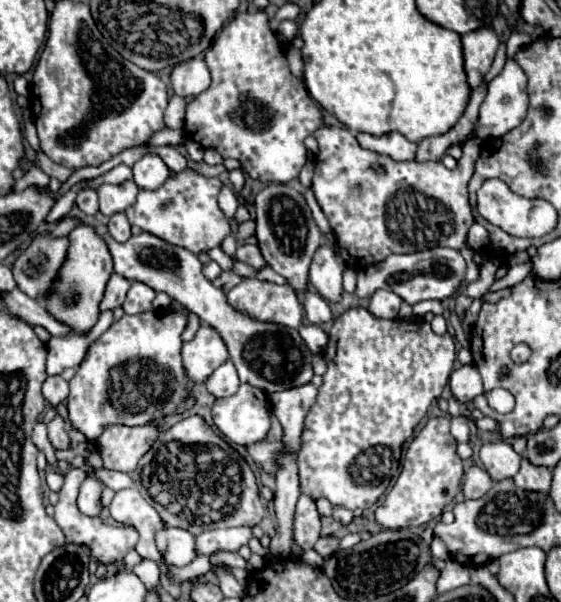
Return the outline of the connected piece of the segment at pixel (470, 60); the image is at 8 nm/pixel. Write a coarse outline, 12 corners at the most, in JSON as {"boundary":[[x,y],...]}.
{"boundary":[[477,28],[463,36],[465,72],[471,88],[489,72],[499,38]]}

